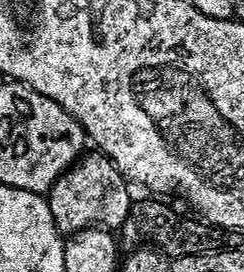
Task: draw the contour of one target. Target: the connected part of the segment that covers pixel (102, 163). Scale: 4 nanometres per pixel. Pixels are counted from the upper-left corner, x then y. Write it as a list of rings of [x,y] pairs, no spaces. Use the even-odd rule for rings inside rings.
[[[101,152],[81,155],[80,161],[63,169],[62,175],[48,191],[52,220],[63,235],[91,228],[118,228],[128,216],[132,205],[131,187],[113,162]]]

